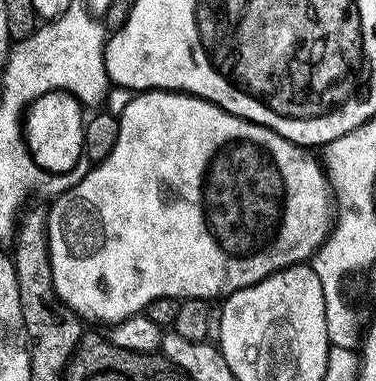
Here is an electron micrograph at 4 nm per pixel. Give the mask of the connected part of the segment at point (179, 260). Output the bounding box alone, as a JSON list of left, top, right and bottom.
[46,91,334,327]

